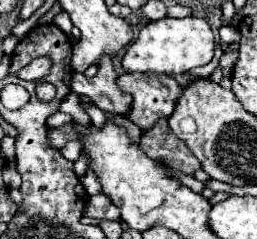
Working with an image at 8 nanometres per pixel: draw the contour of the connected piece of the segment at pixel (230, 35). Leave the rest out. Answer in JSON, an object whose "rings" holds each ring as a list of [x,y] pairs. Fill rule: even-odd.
{"rings":[[[223,26],[219,30],[220,42],[219,43],[239,43],[241,40],[240,31],[236,28]]]}

